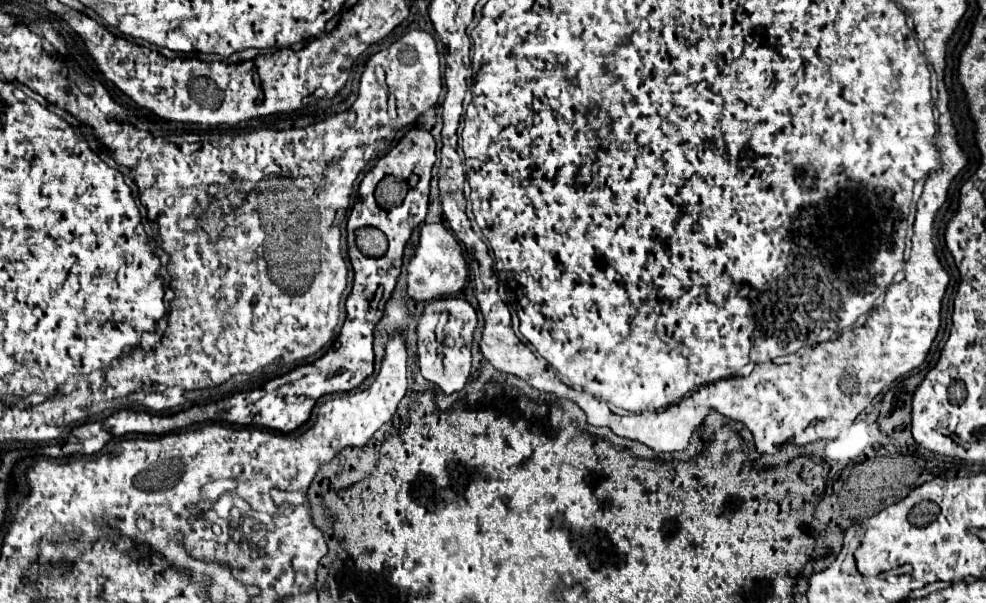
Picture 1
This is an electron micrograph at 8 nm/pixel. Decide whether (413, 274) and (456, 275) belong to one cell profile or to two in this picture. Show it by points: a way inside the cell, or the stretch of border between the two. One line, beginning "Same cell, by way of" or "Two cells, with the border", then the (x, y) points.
Same cell, by way of (450, 280)

